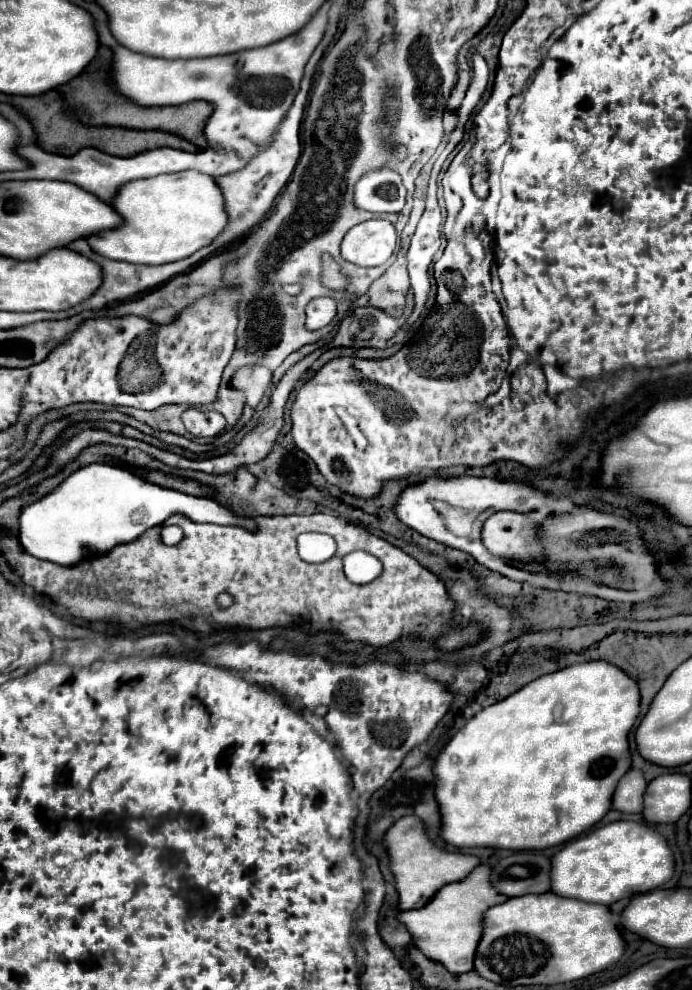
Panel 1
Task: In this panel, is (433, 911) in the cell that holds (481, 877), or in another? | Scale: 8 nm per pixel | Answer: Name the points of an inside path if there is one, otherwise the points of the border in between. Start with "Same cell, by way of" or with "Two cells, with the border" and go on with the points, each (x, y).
Same cell, by way of (457, 895)

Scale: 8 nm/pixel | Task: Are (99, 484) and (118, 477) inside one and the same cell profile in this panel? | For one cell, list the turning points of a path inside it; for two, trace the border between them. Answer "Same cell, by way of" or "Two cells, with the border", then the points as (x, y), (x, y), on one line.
Same cell, by way of (108, 484)

